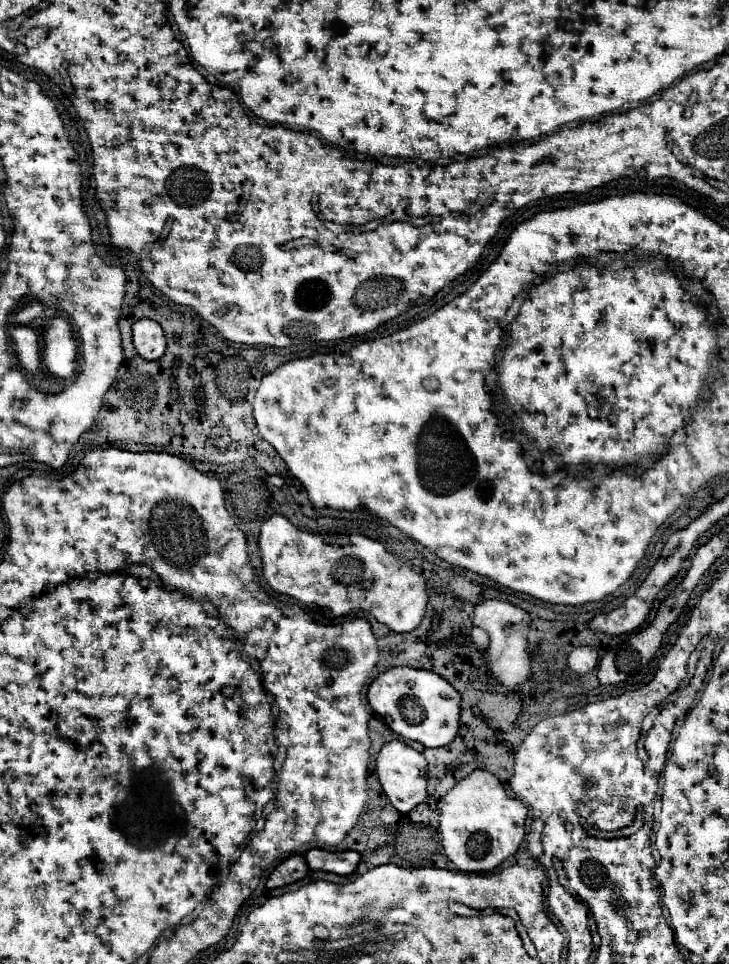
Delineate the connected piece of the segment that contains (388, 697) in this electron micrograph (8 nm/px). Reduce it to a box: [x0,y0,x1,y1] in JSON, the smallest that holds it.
[368,666,460,748]

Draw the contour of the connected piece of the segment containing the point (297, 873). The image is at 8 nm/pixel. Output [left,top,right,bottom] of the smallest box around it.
[266,856,308,886]

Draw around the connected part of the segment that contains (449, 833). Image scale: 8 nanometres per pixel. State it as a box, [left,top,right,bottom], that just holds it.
[440,770,526,872]

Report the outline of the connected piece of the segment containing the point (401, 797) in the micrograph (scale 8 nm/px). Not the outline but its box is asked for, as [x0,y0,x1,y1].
[376,740,428,814]

